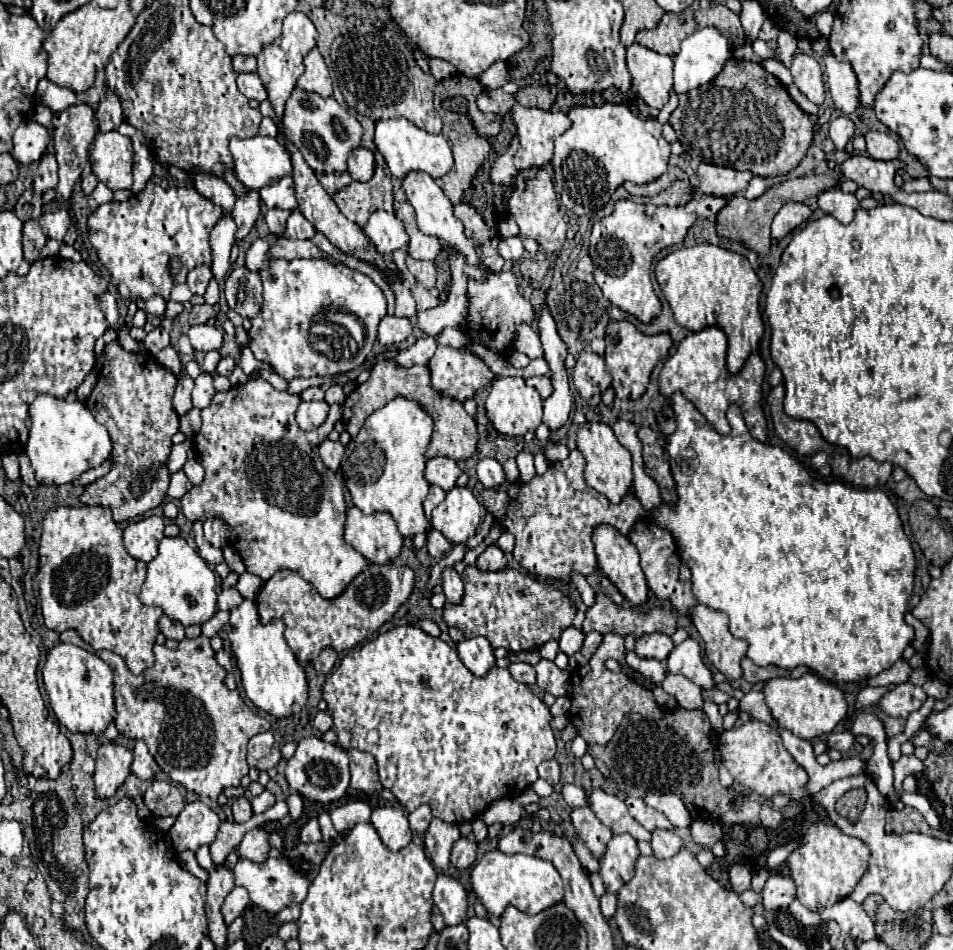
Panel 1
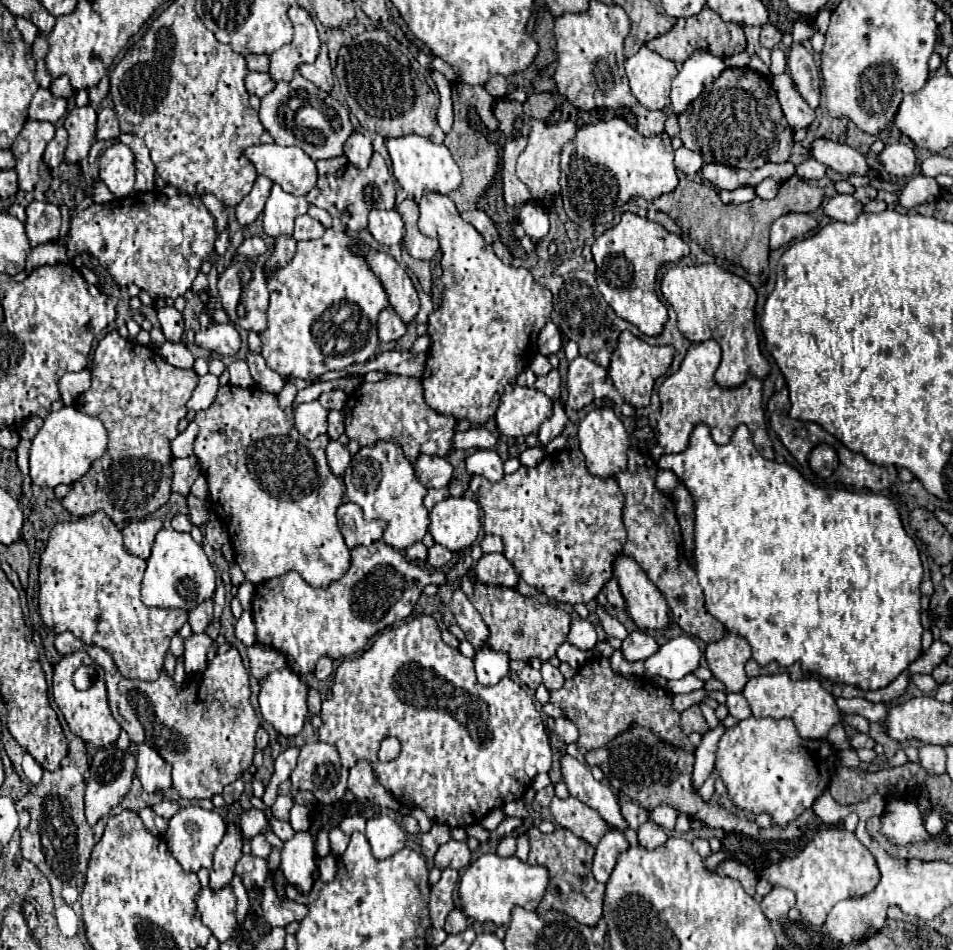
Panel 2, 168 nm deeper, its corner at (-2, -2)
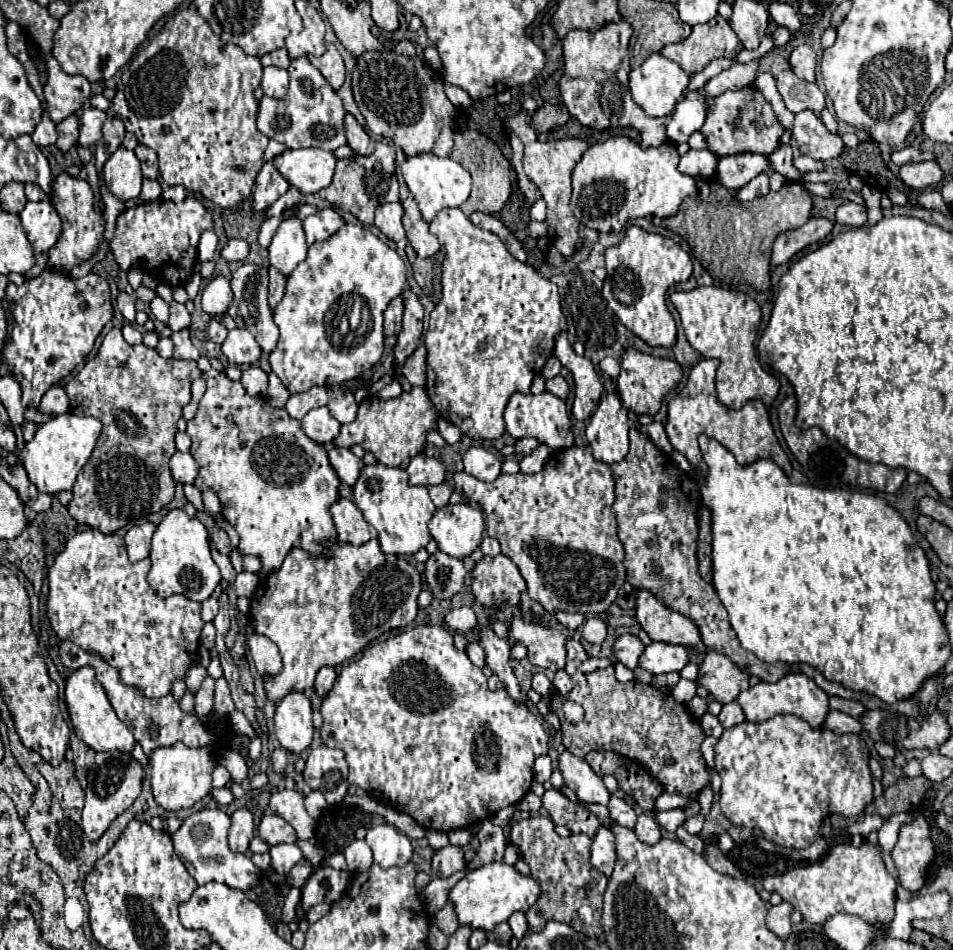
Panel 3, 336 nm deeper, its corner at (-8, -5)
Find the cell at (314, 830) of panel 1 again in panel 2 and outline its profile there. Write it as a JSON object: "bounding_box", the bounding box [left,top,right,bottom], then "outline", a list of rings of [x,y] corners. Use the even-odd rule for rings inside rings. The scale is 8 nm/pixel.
{"bounding_box":[315,830,331,858],"outline":[[[321,830],[317,834],[317,838],[315,838],[315,850],[317,850],[319,858],[323,858],[323,856],[327,856],[331,852],[331,848],[329,848],[329,836],[327,836],[325,830]]]}

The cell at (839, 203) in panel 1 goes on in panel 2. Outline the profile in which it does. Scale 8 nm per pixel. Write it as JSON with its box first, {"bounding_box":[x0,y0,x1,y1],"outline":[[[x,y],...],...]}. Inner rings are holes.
{"bounding_box":[823,194,863,222],"outline":[[[837,194],[835,198],[831,198],[823,206],[823,210],[833,220],[839,220],[839,222],[855,222],[857,216],[863,210],[863,204],[859,200],[855,200],[851,194]]]}

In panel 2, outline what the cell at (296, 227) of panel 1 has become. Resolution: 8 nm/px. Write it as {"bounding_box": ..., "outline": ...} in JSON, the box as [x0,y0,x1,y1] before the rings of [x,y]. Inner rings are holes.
{"bounding_box":[295,214,325,240],"outline":[[[303,214],[295,220],[295,240],[313,240],[313,238],[321,238],[325,232],[325,226],[311,218],[309,214]]]}

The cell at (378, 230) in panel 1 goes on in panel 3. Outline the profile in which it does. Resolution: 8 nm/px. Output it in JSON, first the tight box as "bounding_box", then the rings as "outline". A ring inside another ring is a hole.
{"bounding_box":[375,203,405,241],"outline":[[[401,203],[379,205],[375,211],[375,227],[391,241],[399,241],[405,237],[405,229],[401,225],[403,207]]]}

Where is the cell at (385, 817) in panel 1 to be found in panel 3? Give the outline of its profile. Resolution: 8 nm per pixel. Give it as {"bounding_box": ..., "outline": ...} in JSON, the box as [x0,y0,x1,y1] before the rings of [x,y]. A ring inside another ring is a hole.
{"bounding_box":[365,823,413,869],"outline":[[[389,823],[371,827],[367,831],[365,841],[373,851],[373,861],[383,869],[403,867],[413,853],[411,841],[397,827]]]}

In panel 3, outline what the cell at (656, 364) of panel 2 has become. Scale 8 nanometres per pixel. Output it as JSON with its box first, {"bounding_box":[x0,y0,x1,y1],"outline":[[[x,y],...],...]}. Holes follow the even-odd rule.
{"bounding_box":[617,347,683,415],"outline":[[[633,347],[625,349],[623,357],[621,357],[621,375],[617,381],[617,389],[619,389],[619,397],[623,407],[631,409],[633,413],[641,415],[655,415],[661,407],[663,397],[681,381],[683,373],[681,373],[681,365],[675,359],[663,359],[663,357],[653,357],[647,353],[641,353]]]}

